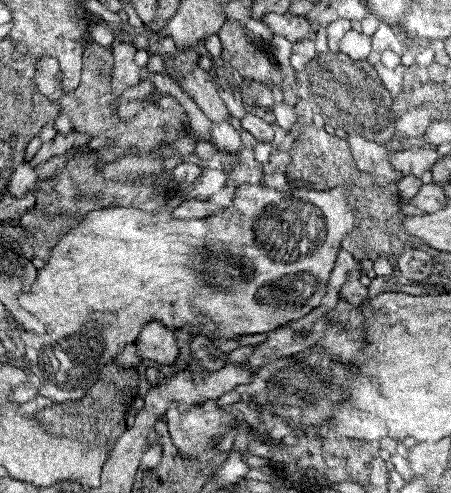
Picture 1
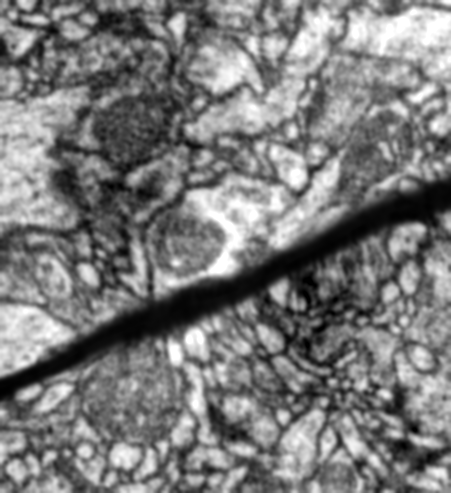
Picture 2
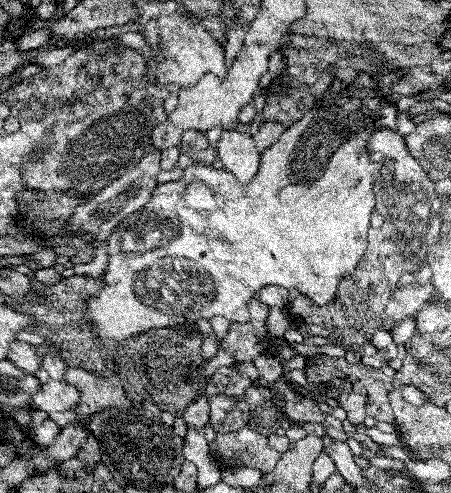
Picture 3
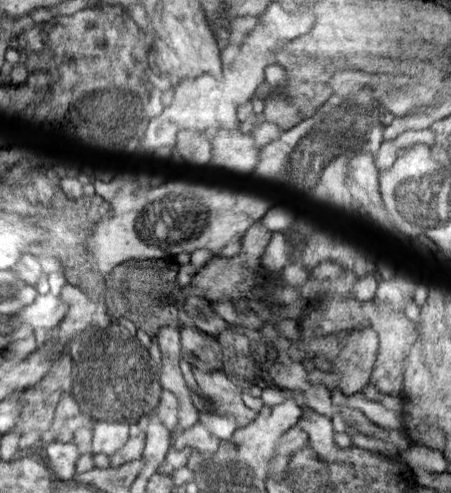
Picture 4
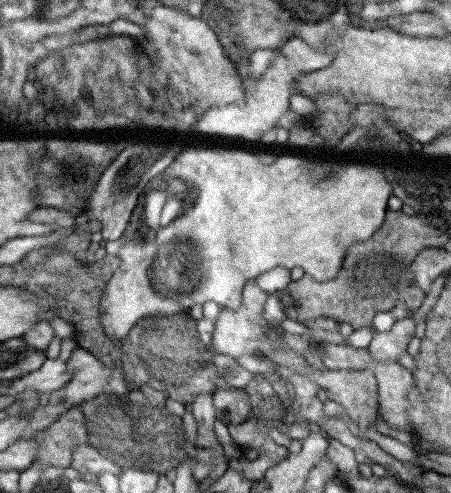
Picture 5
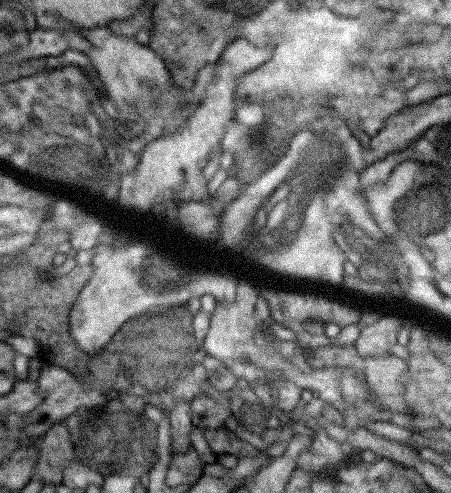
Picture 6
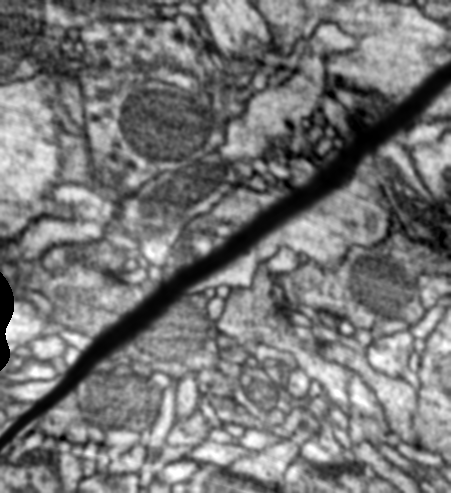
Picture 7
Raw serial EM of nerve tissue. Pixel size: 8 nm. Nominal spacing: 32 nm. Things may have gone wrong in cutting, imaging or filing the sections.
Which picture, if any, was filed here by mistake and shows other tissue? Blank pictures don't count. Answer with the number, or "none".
none

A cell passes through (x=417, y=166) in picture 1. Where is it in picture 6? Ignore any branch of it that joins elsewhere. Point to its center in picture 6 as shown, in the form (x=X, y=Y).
(x=26, y=396)

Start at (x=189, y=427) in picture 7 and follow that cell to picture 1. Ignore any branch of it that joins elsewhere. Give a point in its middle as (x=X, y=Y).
(x=300, y=52)

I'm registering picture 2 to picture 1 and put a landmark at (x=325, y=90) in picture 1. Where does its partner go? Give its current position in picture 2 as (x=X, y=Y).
(x=154, y=390)

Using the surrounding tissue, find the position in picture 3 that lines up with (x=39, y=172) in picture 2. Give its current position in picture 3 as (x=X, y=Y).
(x=10, y=215)

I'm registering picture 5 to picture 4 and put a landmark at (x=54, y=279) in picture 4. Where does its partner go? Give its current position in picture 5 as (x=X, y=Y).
(x=66, y=344)

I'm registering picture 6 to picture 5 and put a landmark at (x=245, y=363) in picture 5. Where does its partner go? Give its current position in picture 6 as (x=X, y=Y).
(x=231, y=366)

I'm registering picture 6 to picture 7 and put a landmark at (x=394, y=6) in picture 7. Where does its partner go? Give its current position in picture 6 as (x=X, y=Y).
(x=305, y=12)

